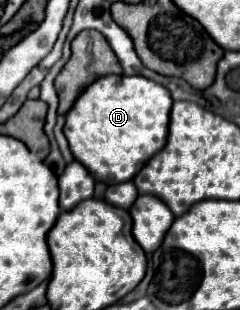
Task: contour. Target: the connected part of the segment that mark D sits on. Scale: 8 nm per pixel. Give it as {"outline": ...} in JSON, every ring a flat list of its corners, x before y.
{"outline":[[108,75,96,79,66,113,64,135,76,161,80,161,96,181,106,185,124,183,146,165,146,161,166,145,172,97,168,89,146,79]]}

